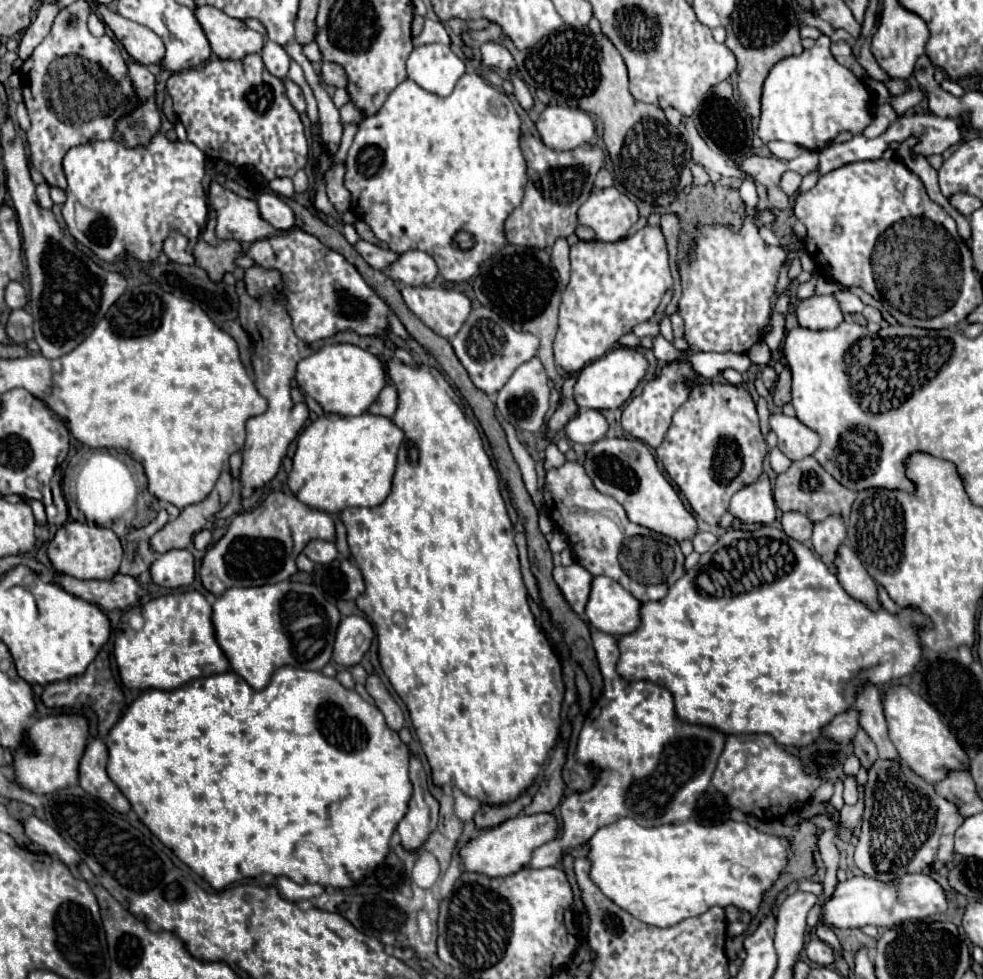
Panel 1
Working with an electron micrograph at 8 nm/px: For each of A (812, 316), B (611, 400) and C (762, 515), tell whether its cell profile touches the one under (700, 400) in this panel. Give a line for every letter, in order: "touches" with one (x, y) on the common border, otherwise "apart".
A: apart
B: apart
C: touches (742, 488)

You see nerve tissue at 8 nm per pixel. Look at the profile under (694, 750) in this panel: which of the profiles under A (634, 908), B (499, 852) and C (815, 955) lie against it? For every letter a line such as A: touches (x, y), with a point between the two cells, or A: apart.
A: touches (636, 823)
B: touches (538, 848)
C: apart

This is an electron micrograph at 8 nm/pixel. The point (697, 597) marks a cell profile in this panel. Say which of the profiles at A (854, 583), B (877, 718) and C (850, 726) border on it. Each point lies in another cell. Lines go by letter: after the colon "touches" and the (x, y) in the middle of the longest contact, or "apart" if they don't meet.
A: touches (853, 596)
B: touches (860, 687)
C: touches (833, 719)

